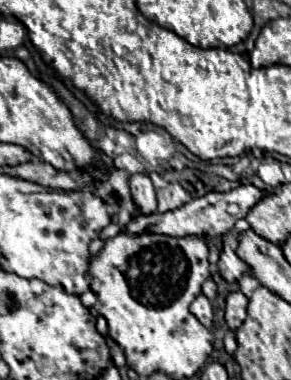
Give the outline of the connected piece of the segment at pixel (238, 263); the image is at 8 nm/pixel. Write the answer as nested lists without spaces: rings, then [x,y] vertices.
[[[235,232],[225,234],[225,236],[223,236],[223,242],[225,242],[225,248],[223,248],[221,256],[219,256],[219,272],[221,272],[221,276],[223,276],[227,282],[235,282],[235,280],[239,280],[241,276],[249,274],[249,268],[247,268],[247,264],[235,254],[235,248],[237,248],[237,242],[239,242],[237,234],[235,234]]]

